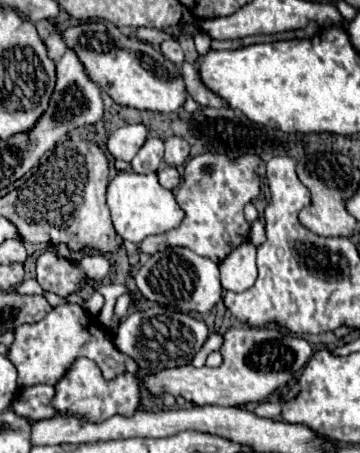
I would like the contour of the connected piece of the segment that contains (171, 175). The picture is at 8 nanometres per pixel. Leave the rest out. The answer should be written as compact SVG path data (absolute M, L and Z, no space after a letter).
M164 166L160 172L158 172L158 180L160 180L160 186L166 188L166 190L174 190L178 184L180 184L180 174L174 166Z

